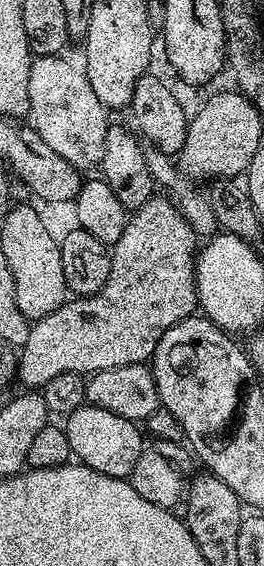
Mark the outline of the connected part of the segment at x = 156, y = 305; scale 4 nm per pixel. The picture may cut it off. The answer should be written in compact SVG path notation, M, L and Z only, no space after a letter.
M151 200L139 209L133 211L129 215L126 227L124 228L124 236L120 236L120 240L113 243L111 258L111 272L107 278L107 282L98 294L90 297L74 296L62 303L60 308L56 308L56 312L52 312L48 316L37 319L31 325L28 332L28 340L20 347L20 353L16 358L16 378L19 383L23 382L26 388L43 388L56 376L61 373L76 373L83 376L92 376L98 370L107 370L108 368L120 368L128 364L136 364L137 362L146 364L153 359L154 349L160 344L160 340L164 336L164 332L169 326L175 326L180 320L191 317L195 313L196 307L199 305L197 284L195 282L195 259L196 251L199 249L199 235L193 226L185 218L185 216L177 216L174 218L174 210L166 202L158 202L159 200Z

